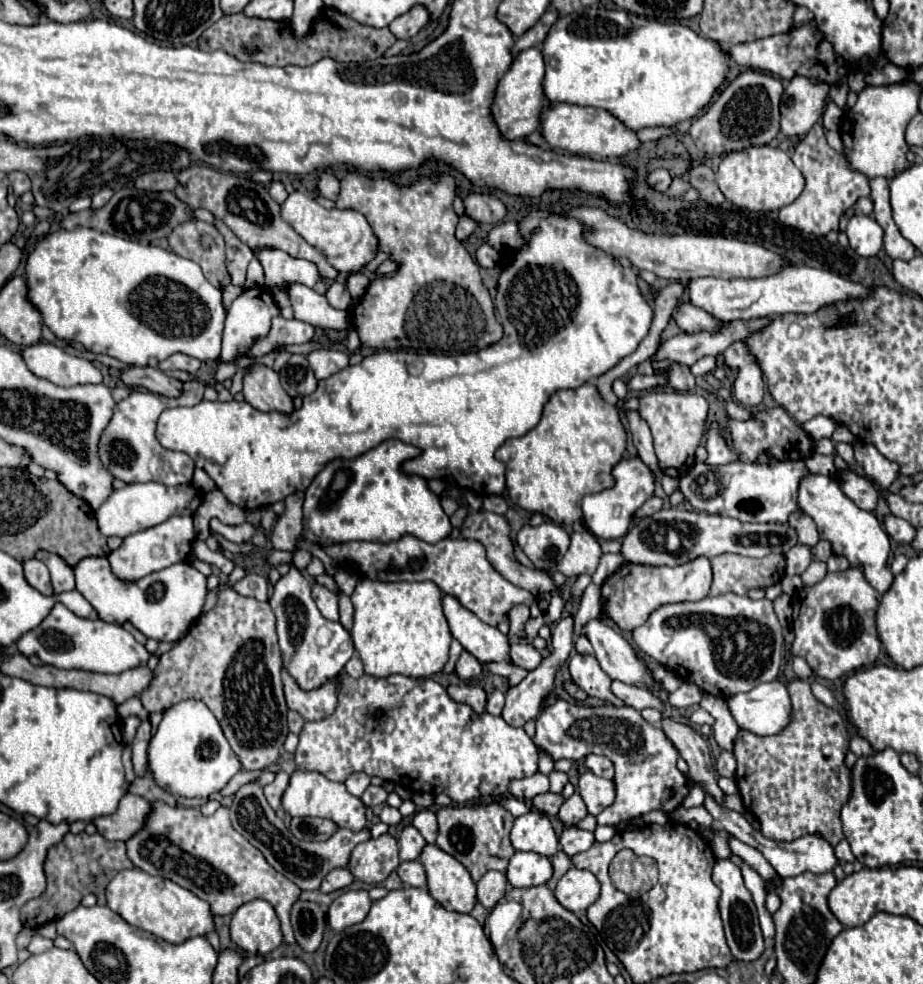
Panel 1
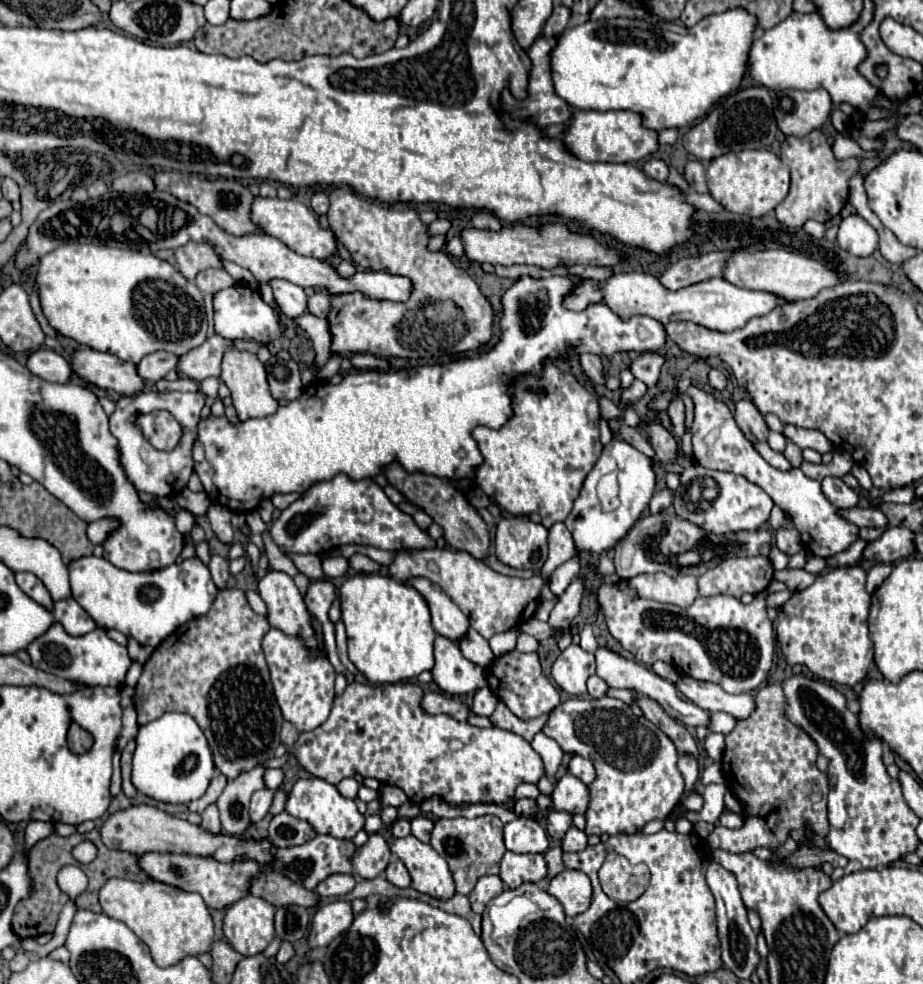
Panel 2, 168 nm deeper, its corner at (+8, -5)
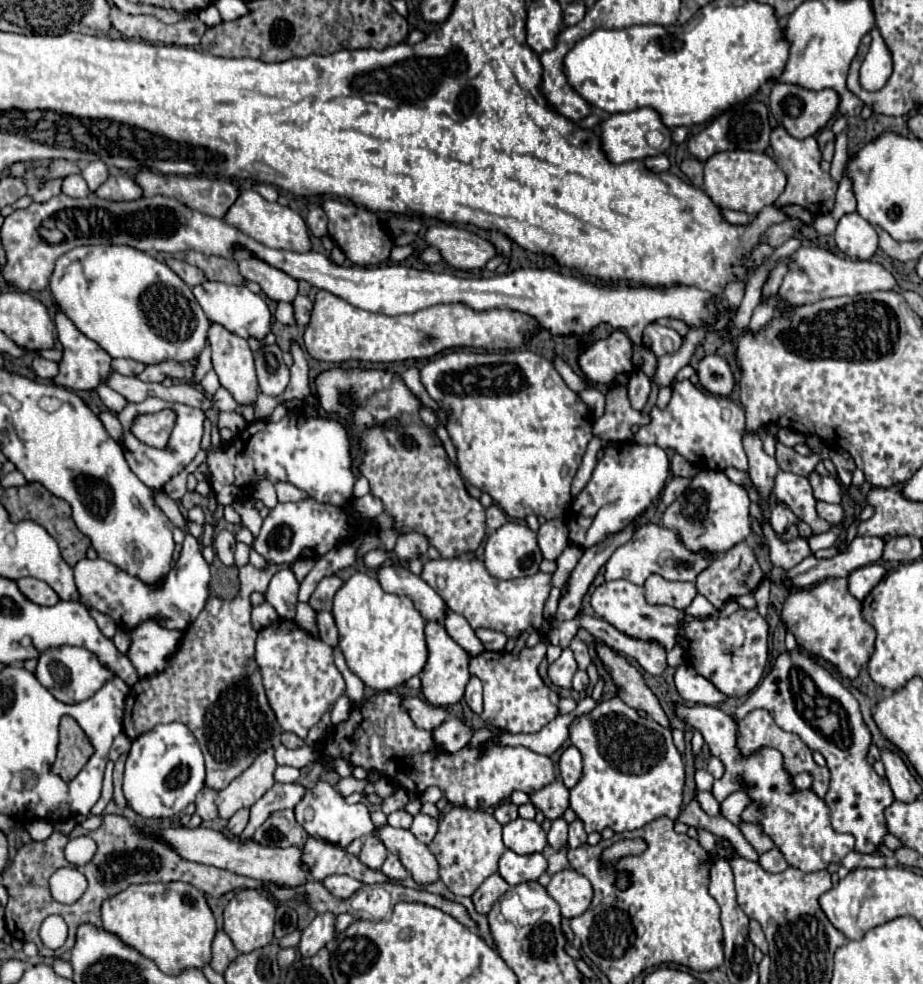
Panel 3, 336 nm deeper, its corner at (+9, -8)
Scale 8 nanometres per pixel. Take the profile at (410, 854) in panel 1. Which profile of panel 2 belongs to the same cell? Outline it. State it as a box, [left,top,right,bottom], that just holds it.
[391,818,411,838]

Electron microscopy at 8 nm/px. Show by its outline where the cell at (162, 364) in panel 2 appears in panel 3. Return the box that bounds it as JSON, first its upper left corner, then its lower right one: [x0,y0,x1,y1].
[112,359,144,377]

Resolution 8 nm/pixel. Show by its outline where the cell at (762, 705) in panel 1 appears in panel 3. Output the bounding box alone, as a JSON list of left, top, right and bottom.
[674,663,726,707]

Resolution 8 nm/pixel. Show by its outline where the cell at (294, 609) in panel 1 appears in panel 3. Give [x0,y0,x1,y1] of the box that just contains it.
[264,569,298,619]

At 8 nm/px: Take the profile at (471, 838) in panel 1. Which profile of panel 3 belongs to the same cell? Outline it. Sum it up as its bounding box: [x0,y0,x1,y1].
[428,807,506,897]

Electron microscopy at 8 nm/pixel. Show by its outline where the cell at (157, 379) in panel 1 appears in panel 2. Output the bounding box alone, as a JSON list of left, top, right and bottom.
[71,346,143,396]

